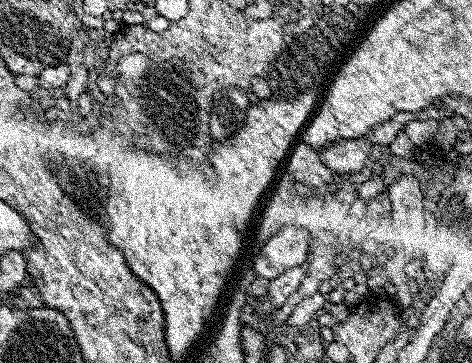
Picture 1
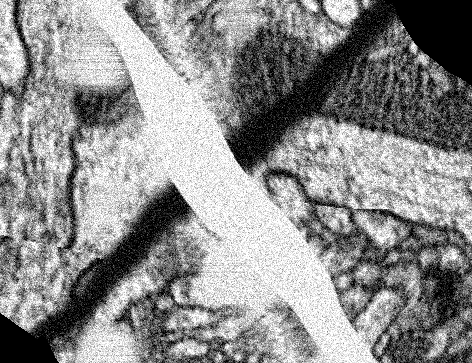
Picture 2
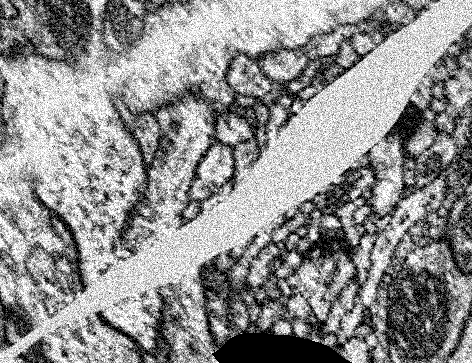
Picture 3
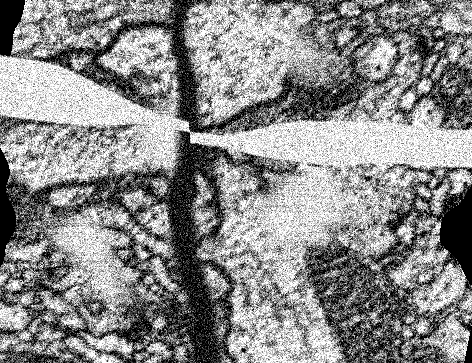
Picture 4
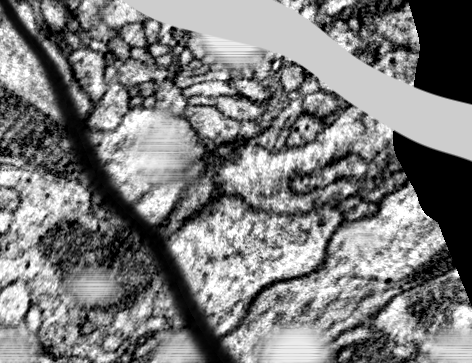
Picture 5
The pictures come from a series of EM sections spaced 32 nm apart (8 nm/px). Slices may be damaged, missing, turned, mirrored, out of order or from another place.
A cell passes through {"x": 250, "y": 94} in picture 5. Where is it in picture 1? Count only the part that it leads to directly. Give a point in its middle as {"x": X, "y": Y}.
{"x": 307, "y": 311}

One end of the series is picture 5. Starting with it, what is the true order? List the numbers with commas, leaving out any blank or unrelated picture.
5, 2, 1, 3, 4

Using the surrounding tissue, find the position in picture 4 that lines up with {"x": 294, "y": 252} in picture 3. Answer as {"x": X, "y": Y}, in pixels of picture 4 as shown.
{"x": 134, "y": 277}

